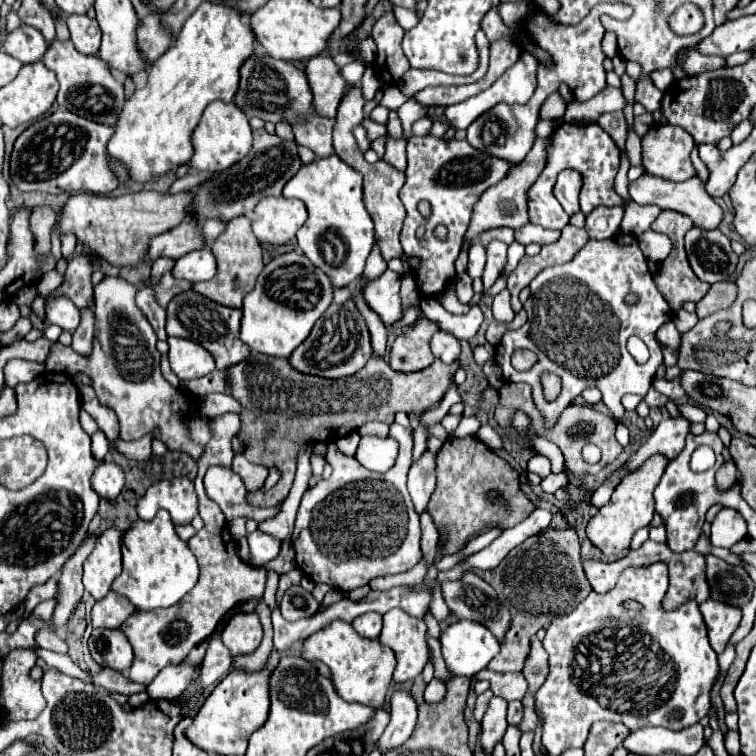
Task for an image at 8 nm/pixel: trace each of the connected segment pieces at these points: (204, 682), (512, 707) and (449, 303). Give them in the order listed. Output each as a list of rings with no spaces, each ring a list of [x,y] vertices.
[[[215,635],[209,639],[209,647],[207,647],[207,653],[205,653],[205,659],[203,659],[203,673],[201,673],[201,691],[199,695],[203,693],[203,689],[211,683],[215,683],[221,675],[227,675],[229,669],[231,669],[231,653],[229,649],[223,645],[221,637]]]
[[[514,700],[508,703],[508,710],[507,710],[507,722],[508,725],[513,725],[514,727],[519,726],[523,718],[523,705],[521,701]]]
[[[451,289],[451,291],[445,291],[445,293],[441,295],[441,305],[443,305],[449,313],[453,313],[453,315],[463,315],[463,313],[469,311],[469,305],[461,303],[461,301],[457,299],[457,295],[455,295],[453,289]]]

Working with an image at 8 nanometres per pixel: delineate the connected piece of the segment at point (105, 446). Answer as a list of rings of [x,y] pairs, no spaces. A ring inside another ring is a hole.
[[[103,431],[93,433],[93,435],[91,435],[91,441],[93,441],[93,445],[91,445],[93,455],[95,455],[97,459],[103,459],[103,457],[107,455],[107,451],[109,451],[109,441],[107,441],[107,437],[103,437]]]

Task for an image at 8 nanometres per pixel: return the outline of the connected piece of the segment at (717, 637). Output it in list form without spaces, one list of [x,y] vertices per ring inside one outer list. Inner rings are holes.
[[[711,599],[701,603],[699,611],[705,619],[711,647],[717,655],[721,655],[725,651],[725,645],[729,643],[731,635],[739,627],[741,611],[737,607],[731,607],[731,605],[719,603],[719,601],[711,601]]]

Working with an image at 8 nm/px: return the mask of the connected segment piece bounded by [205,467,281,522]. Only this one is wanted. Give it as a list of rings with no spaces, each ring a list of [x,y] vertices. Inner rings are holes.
[[[211,467],[205,473],[205,489],[219,503],[227,521],[235,517],[247,517],[257,522],[263,522],[274,517],[281,507],[281,503],[271,508],[259,508],[247,505],[246,487],[242,479],[233,473],[229,467]]]

